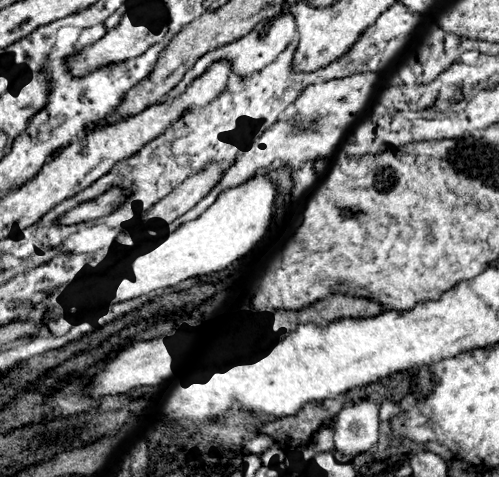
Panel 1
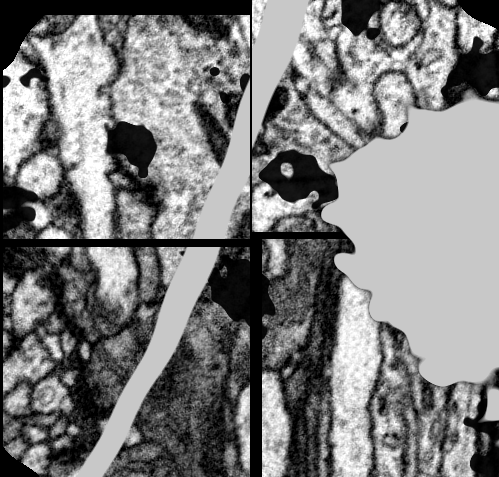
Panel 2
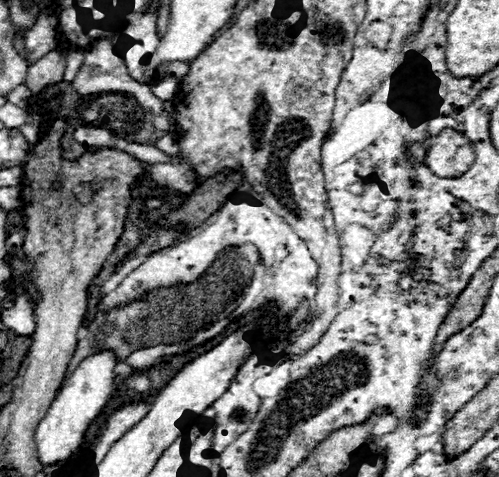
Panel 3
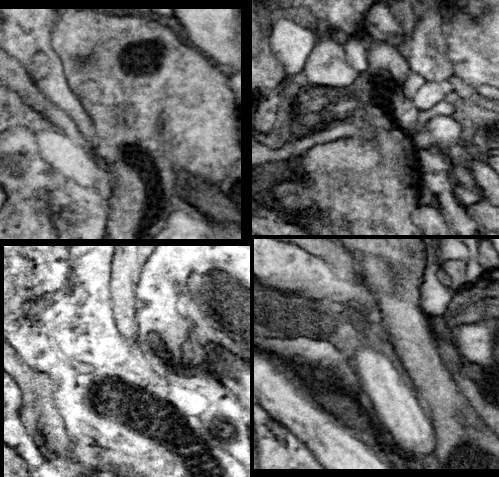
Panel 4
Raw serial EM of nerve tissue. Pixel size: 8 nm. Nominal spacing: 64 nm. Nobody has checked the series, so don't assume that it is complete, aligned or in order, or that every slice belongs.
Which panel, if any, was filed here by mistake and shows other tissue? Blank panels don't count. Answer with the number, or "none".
none

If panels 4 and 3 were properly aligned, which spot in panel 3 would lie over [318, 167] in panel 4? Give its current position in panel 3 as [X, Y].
[122, 173]

